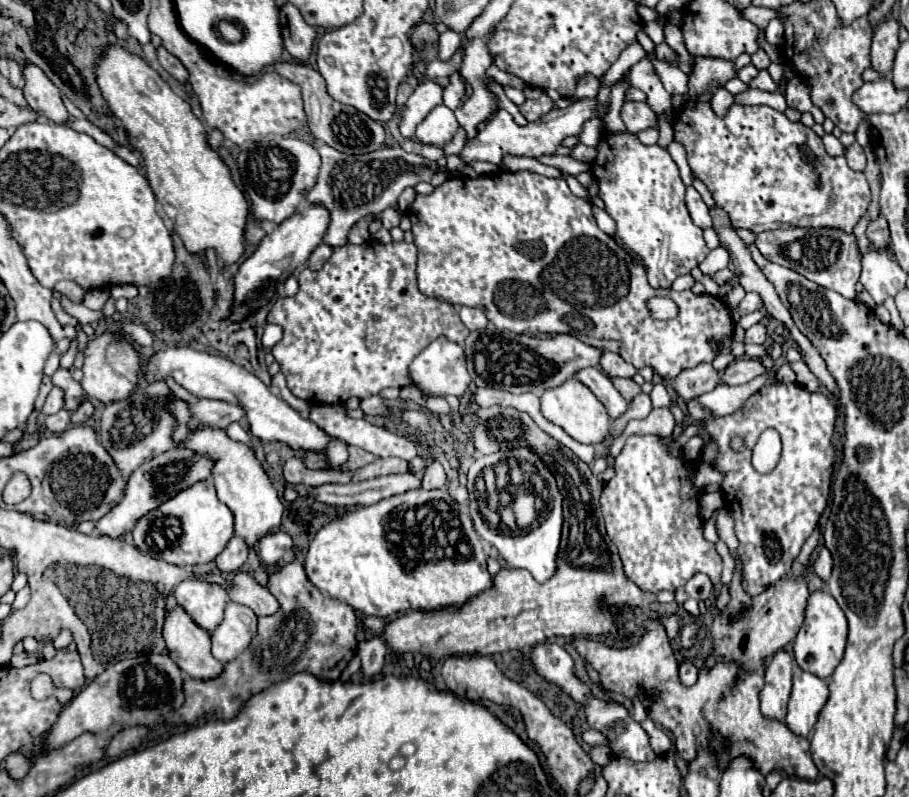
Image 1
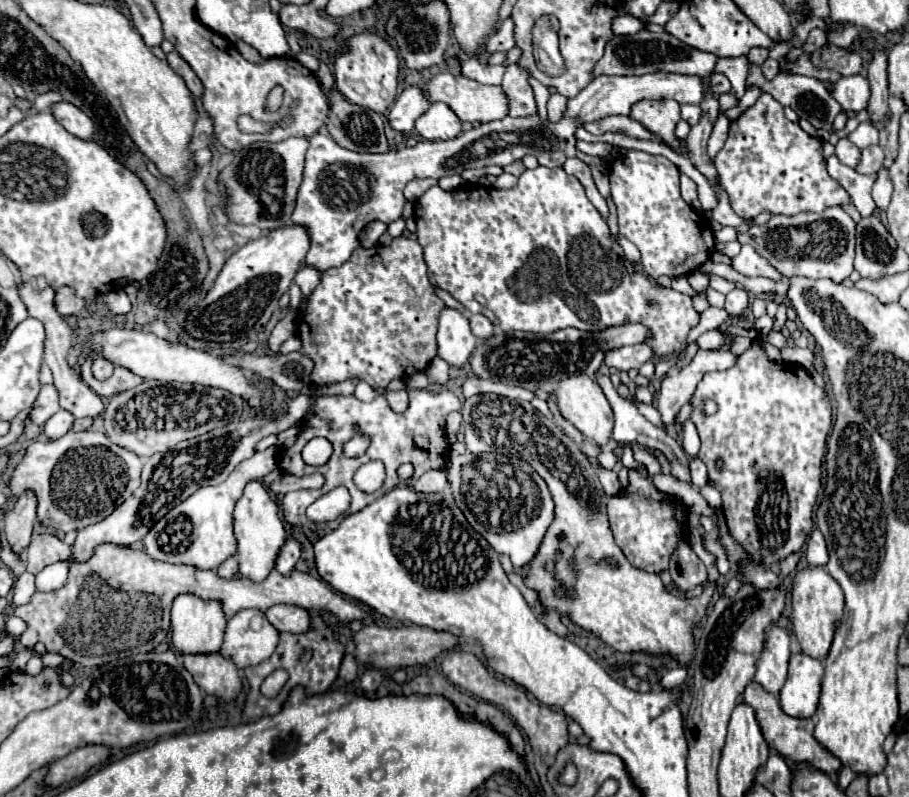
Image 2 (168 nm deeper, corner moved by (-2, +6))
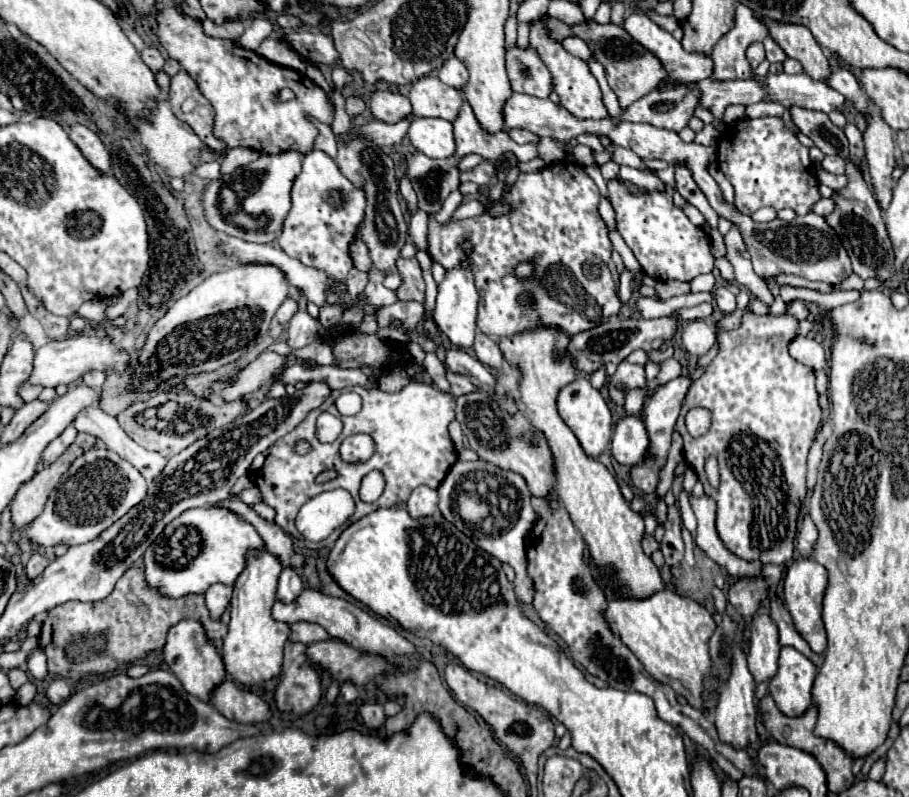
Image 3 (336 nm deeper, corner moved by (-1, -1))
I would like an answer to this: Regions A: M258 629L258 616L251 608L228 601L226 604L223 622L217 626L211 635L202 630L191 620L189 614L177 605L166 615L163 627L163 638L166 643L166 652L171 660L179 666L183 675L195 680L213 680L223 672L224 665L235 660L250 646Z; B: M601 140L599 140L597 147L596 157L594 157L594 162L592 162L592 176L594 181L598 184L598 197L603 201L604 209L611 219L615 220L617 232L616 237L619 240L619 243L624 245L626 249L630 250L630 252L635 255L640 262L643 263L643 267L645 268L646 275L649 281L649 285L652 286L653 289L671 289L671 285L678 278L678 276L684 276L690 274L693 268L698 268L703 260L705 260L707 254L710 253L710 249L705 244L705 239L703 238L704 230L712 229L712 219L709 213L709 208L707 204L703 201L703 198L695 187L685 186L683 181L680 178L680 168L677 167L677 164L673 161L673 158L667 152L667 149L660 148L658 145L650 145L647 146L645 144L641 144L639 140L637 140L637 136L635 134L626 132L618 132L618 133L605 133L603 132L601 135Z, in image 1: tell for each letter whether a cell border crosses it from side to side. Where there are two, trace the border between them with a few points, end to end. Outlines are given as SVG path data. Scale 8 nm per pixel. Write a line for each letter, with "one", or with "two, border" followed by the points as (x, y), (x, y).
A: two, border (210, 635), (211, 654), (224, 664)
B: two, border (686, 186), (684, 190), (684, 204), (690, 218), (703, 230)

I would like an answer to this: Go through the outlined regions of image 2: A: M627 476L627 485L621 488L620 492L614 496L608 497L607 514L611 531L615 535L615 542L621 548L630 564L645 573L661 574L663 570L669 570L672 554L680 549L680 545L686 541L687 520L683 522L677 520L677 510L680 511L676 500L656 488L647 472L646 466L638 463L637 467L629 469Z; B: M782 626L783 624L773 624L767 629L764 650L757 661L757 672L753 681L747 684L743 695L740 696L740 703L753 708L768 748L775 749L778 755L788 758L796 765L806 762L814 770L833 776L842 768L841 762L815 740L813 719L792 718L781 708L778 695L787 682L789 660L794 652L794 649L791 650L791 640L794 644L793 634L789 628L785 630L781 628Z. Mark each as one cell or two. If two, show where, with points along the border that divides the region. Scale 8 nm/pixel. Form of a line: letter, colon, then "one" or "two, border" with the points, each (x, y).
A: one
B: two, border (753, 681), (756, 681), (767, 692), (773, 693), (777, 697)

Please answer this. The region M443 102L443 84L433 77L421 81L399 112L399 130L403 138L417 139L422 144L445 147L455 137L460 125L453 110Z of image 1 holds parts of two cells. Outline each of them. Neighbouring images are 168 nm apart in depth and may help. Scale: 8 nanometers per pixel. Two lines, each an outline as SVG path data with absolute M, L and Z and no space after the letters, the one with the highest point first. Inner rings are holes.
M433 77L421 81L399 112L399 130L403 138L415 139L417 126L435 106L443 102L443 84Z
M441 103L417 126L417 141L422 144L433 144L433 146L445 147L455 137L460 125L453 110Z

